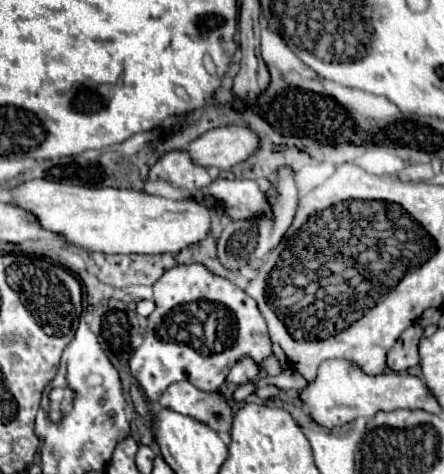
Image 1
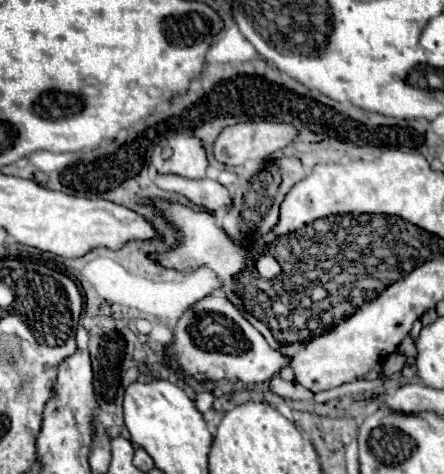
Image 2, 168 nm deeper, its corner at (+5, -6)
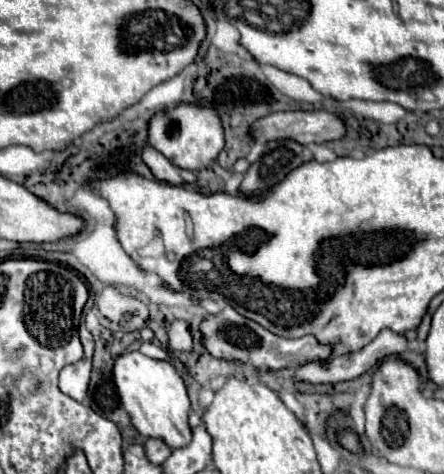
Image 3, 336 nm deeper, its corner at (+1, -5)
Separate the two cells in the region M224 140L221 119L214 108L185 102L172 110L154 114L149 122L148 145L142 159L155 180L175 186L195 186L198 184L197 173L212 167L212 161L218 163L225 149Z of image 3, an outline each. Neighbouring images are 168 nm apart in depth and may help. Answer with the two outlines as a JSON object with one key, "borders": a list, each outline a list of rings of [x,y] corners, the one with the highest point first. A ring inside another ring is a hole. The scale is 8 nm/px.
{"borders":[[[[181,103],[172,110],[154,114],[149,122],[148,145],[159,151],[174,166],[200,172],[218,163],[225,149],[225,135],[220,117],[214,108],[195,103]]],[[[147,145],[142,153],[142,159],[147,167],[152,171],[155,180],[163,181],[169,185],[195,186],[198,184],[197,172],[187,171],[170,163],[162,153]]]]}

